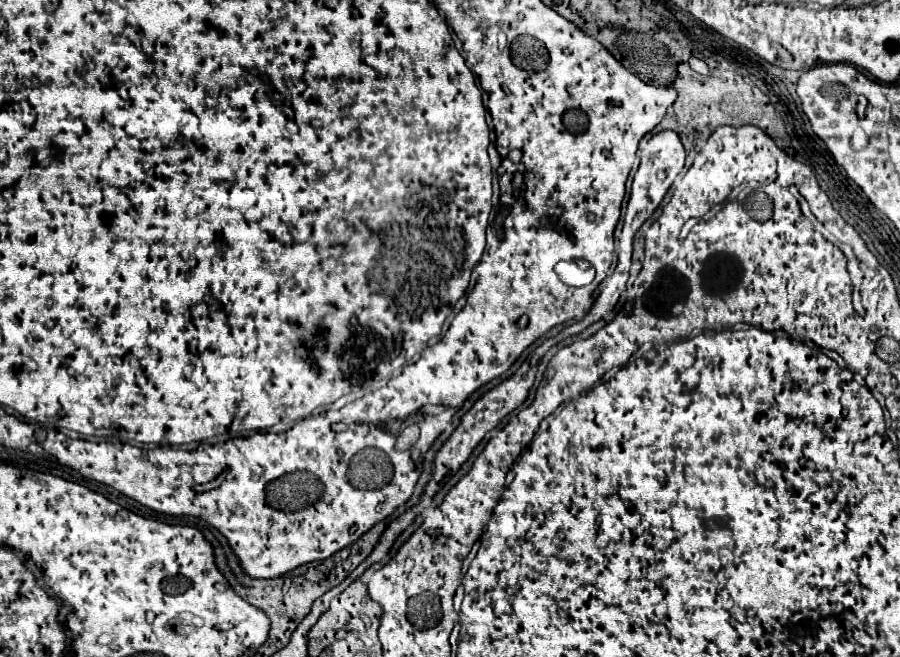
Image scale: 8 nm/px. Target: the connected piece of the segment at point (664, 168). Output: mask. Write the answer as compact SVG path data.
M660 131L646 141L646 145L642 149L640 167L638 167L638 171L634 175L634 181L632 181L632 195L630 195L630 201L628 201L628 207L626 207L626 219L624 219L624 229L622 229L622 237L620 237L622 247L620 247L618 257L632 257L632 237L634 237L634 233L640 229L640 225L662 203L666 191L670 189L676 175L684 167L684 157L686 157L686 151L684 151L678 135L674 131Z

